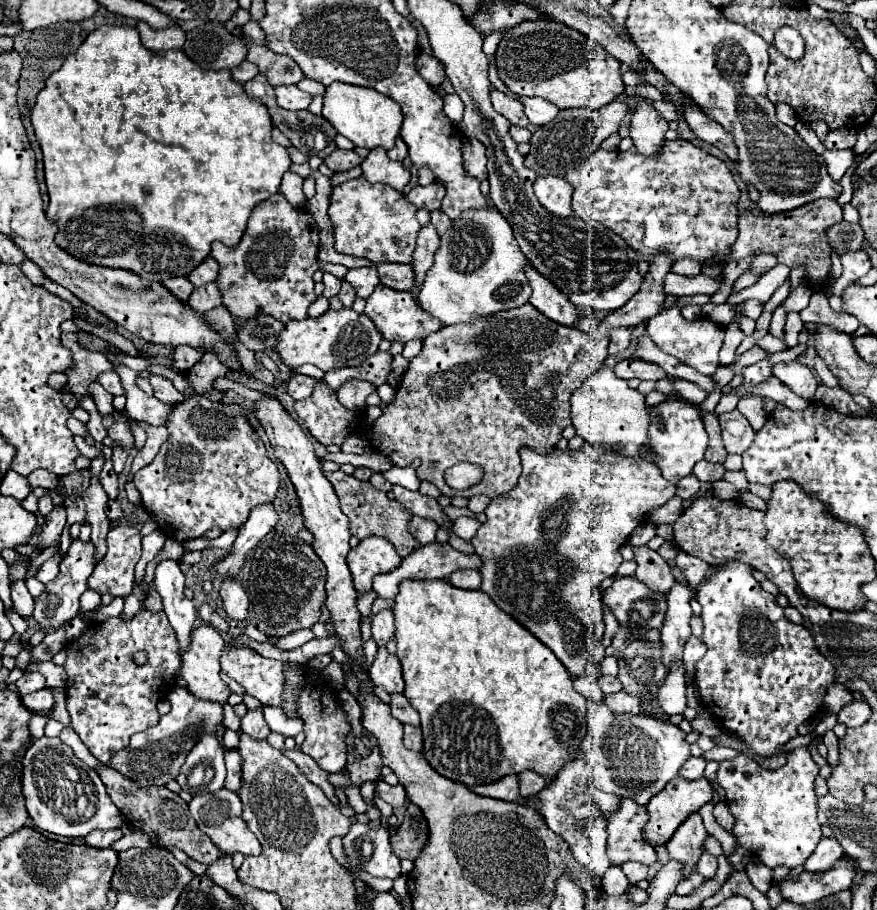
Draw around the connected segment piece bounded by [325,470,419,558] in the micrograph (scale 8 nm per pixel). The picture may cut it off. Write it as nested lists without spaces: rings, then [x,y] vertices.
[[[337,470],[337,472],[325,472],[325,476],[335,488],[335,494],[339,498],[341,510],[349,518],[353,536],[356,536],[359,540],[365,540],[369,536],[387,538],[395,546],[397,554],[403,556],[403,558],[419,548],[419,544],[413,540],[413,536],[407,530],[407,522],[413,516],[411,516],[411,512],[405,510],[405,506],[401,506],[397,500],[389,500],[385,492],[377,490],[371,482],[357,480],[353,474],[345,474],[345,472]]]

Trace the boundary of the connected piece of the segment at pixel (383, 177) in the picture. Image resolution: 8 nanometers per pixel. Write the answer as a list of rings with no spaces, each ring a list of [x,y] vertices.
[[[375,148],[369,152],[369,156],[361,164],[365,178],[371,184],[387,184],[399,192],[403,192],[405,184],[409,182],[411,174],[403,168],[401,162],[393,162],[387,156],[387,150]]]

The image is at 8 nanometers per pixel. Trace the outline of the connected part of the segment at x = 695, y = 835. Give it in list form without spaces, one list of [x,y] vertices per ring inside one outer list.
[[[699,812],[687,816],[687,820],[675,830],[673,838],[667,842],[667,850],[669,856],[673,860],[683,862],[685,868],[685,876],[689,876],[699,860],[699,852],[701,852],[701,844],[707,838],[707,830],[703,826],[703,820],[699,816]]]

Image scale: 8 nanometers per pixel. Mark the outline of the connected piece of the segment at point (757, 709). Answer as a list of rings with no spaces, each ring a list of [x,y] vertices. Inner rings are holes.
[[[725,560],[697,586],[695,598],[703,606],[703,642],[707,646],[707,654],[697,662],[695,674],[703,708],[719,718],[723,728],[735,732],[747,742],[753,752],[771,756],[777,746],[797,736],[797,728],[803,722],[823,712],[823,698],[827,688],[835,682],[835,670],[815,648],[815,640],[811,640],[807,628],[787,620],[775,598],[761,588],[749,564],[743,564],[741,560]]]

